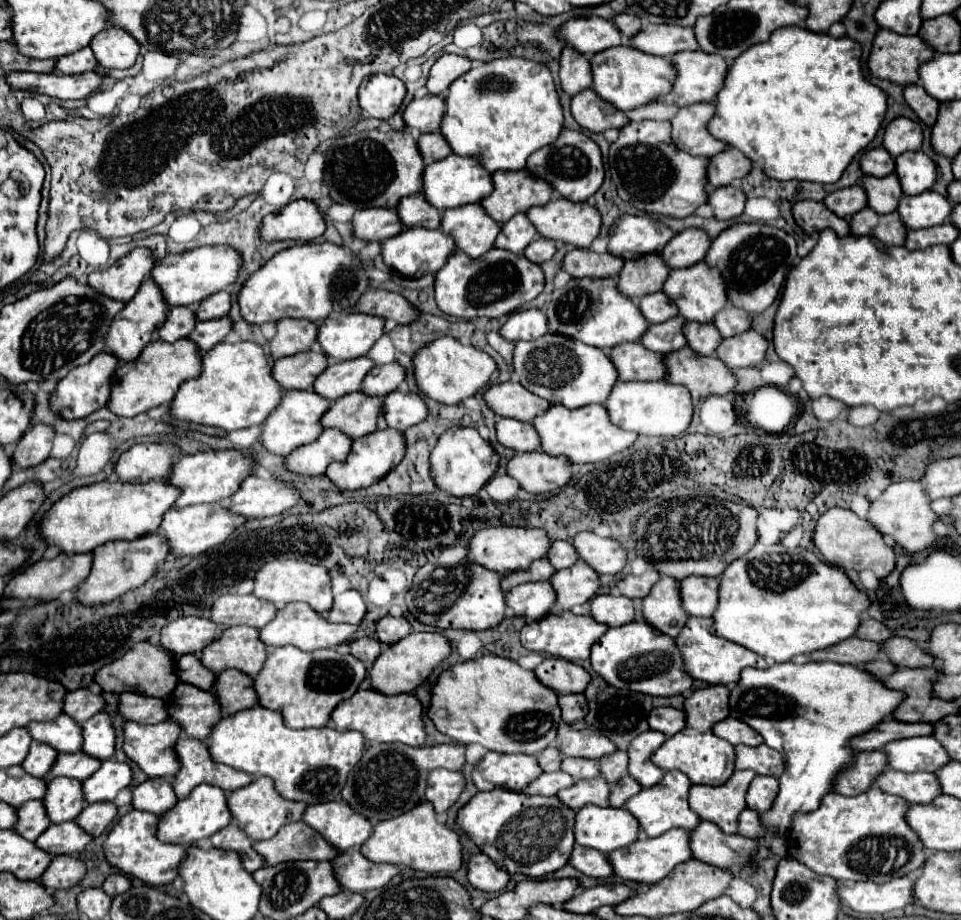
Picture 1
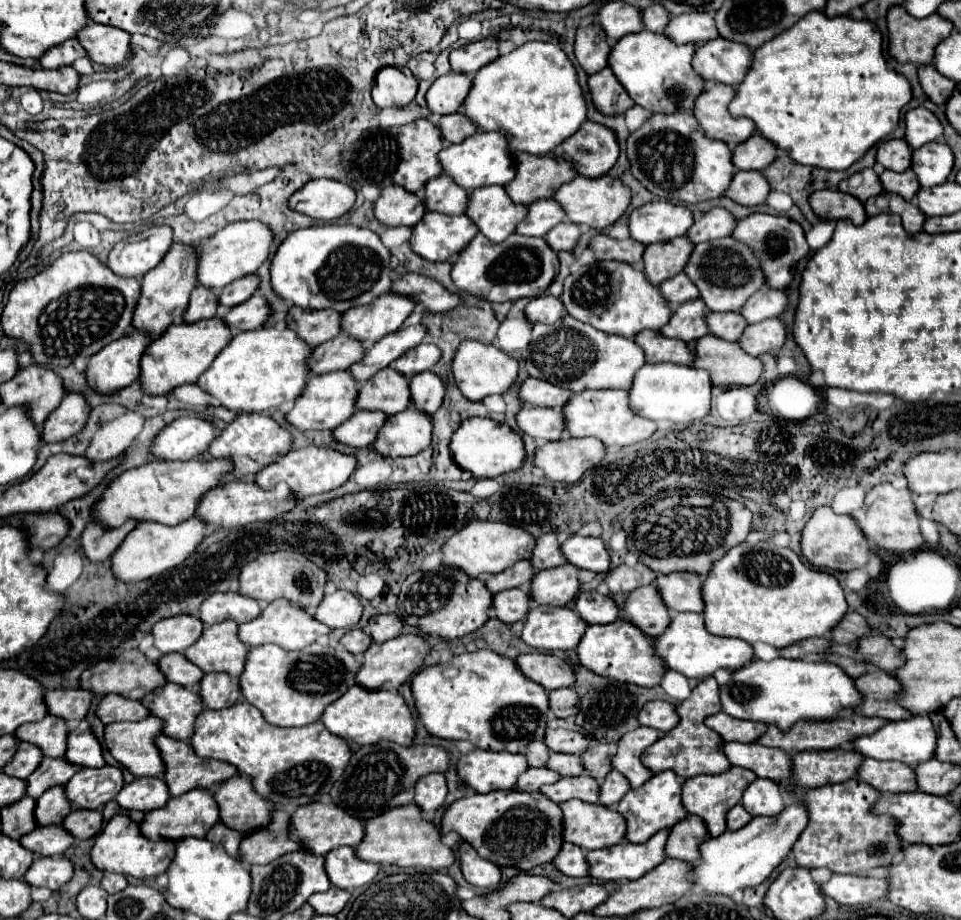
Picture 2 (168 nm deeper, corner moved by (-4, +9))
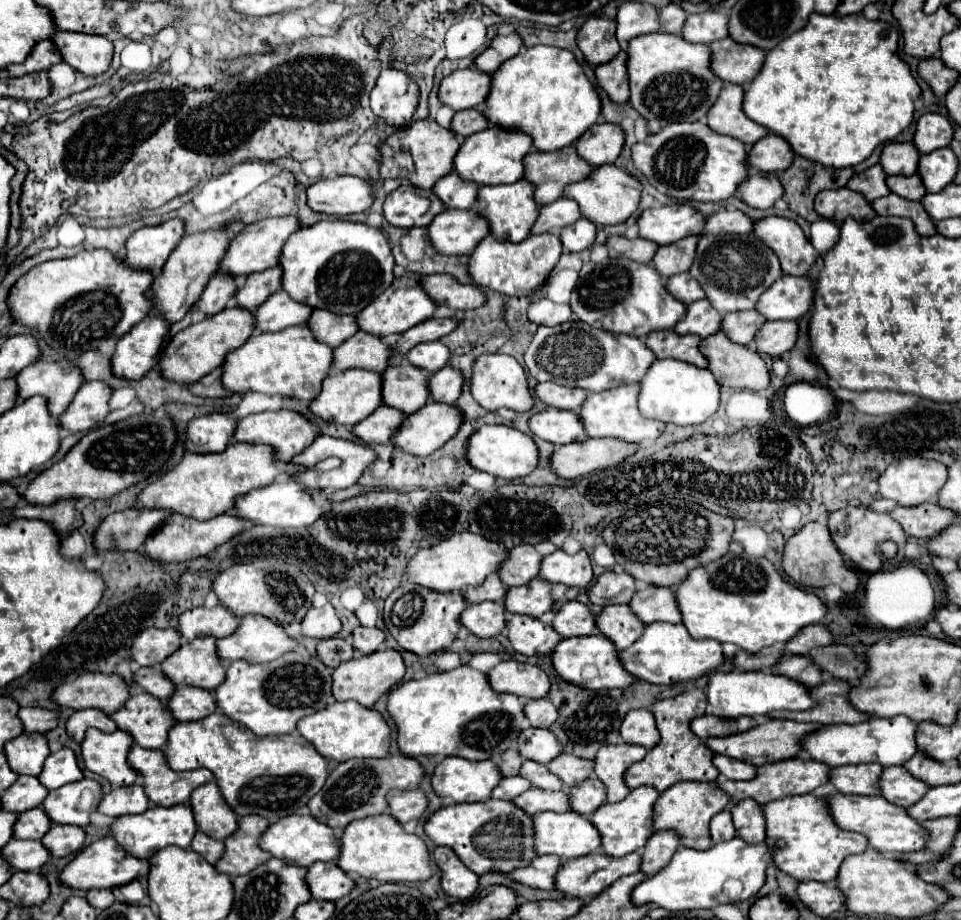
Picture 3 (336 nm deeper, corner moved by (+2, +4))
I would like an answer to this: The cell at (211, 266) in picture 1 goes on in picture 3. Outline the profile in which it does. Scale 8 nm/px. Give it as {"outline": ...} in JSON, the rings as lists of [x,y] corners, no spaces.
{"outline":[[[280,216],[280,218],[266,218],[266,220],[258,220],[254,224],[248,224],[240,230],[240,234],[232,240],[232,244],[228,246],[228,252],[224,256],[224,260],[220,262],[220,270],[230,272],[232,276],[246,276],[252,272],[260,272],[266,270],[270,266],[278,266],[280,262],[280,252],[284,242],[298,232],[300,220],[292,218],[292,216]]]}

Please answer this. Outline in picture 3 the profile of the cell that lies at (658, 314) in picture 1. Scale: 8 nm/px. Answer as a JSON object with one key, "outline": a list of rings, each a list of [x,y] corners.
{"outline":[[[688,272],[670,276],[668,282],[666,282],[666,286],[668,286],[668,292],[674,298],[680,298],[680,302],[686,302],[686,304],[702,300],[706,296],[704,290],[702,290],[702,286]]]}

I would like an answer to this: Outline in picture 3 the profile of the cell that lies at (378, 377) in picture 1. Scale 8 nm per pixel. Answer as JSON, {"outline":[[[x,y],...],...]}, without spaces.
{"outline":[[[424,342],[414,346],[408,354],[406,354],[408,362],[414,366],[420,366],[422,370],[434,374],[436,370],[444,368],[450,360],[450,350],[448,346],[444,346],[442,342]]]}

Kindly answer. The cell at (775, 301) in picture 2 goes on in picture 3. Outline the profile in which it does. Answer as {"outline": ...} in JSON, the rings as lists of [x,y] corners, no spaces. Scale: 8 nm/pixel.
{"outline":[[[808,276],[778,278],[756,304],[756,310],[768,320],[798,320],[814,304],[816,282]]]}

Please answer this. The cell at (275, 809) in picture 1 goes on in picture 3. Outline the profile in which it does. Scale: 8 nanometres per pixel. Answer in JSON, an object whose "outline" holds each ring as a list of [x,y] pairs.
{"outline":[[[214,782],[202,784],[192,792],[190,808],[198,828],[214,840],[224,840],[228,834],[232,834],[232,830],[236,830],[238,818],[232,814],[232,810],[228,810],[228,806],[224,806],[220,790],[216,790]]]}

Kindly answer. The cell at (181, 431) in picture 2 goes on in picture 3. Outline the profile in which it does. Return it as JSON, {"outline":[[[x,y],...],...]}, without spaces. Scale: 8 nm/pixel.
{"outline":[[[208,414],[188,424],[188,450],[198,454],[222,452],[236,432],[236,420],[226,414]]]}

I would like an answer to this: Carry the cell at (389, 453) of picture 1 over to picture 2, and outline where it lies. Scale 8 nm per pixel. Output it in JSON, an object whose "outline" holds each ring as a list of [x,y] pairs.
{"outline":[[[406,409],[386,419],[370,449],[382,457],[408,457],[426,449],[426,445],[430,445],[430,437],[430,417],[416,409]]]}

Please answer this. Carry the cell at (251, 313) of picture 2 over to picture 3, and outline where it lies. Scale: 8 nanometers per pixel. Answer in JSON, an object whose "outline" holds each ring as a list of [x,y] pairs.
{"outline":[[[278,290],[254,312],[256,328],[262,332],[278,332],[288,326],[306,324],[312,316],[312,310],[312,306],[296,302],[284,294],[284,290]]]}

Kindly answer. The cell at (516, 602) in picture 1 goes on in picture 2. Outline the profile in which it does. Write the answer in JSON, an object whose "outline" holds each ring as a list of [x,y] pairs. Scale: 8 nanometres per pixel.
{"outline":[[[506,589],[494,595],[494,617],[504,623],[522,621],[530,611],[530,591],[528,589]]]}

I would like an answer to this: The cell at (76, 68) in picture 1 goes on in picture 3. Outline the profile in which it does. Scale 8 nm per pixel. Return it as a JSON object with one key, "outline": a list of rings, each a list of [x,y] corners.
{"outline":[[[40,40],[22,64],[10,64],[6,68],[6,72],[10,76],[24,76],[30,72],[48,70],[50,66],[54,66],[58,62],[60,62],[60,54],[56,54],[56,46],[52,46],[50,40]]]}

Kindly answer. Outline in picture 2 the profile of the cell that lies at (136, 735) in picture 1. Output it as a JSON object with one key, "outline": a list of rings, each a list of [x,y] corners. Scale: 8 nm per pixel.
{"outline":[[[150,715],[144,721],[122,721],[122,723],[110,723],[106,725],[106,733],[104,733],[104,747],[114,755],[114,759],[118,763],[122,763],[128,771],[132,771],[136,777],[156,777],[164,773],[164,761],[158,753],[156,747],[156,735],[162,733],[164,721]]]}

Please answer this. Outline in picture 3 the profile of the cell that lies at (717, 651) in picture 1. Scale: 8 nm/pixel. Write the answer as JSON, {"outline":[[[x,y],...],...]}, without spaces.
{"outline":[[[648,624],[642,636],[626,650],[618,652],[618,660],[626,672],[630,672],[636,680],[644,680],[650,684],[678,684],[710,674],[724,662],[722,644],[716,640],[694,640],[688,636],[682,624]]]}

